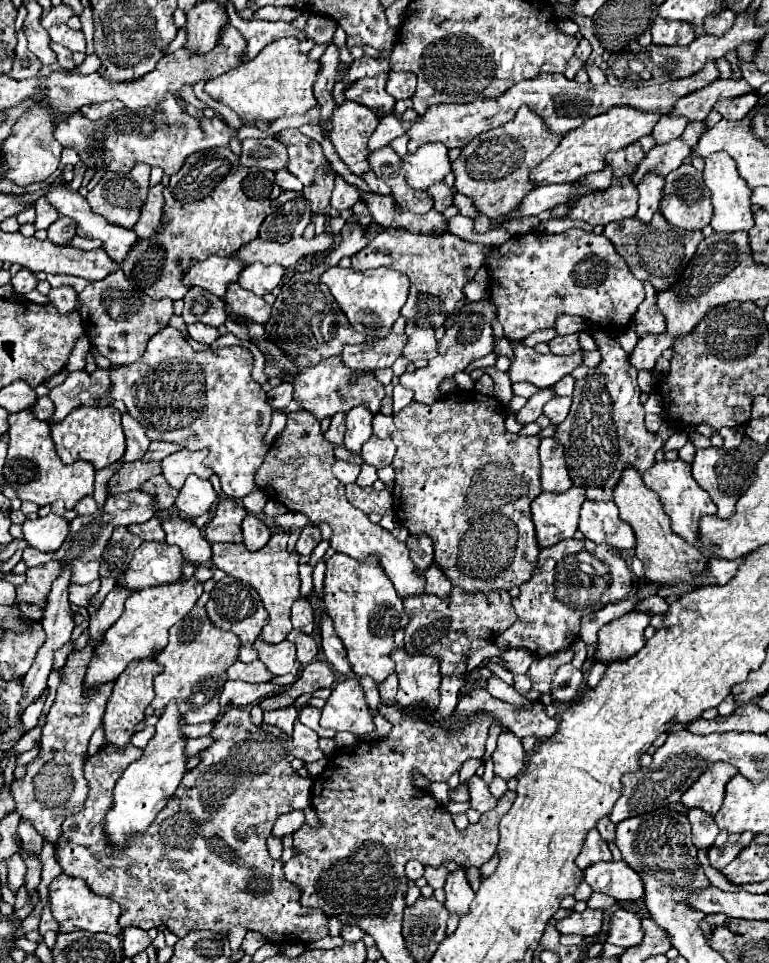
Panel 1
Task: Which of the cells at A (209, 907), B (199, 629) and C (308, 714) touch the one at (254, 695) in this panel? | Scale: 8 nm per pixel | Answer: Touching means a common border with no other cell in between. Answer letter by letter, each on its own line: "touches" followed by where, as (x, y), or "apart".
A: touches (236, 708)
B: touches (219, 696)
C: apart

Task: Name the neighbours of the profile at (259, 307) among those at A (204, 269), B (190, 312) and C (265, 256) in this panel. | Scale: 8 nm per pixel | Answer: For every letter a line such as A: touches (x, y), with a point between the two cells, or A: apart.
A: touches (227, 290)
B: touches (224, 308)
C: apart

